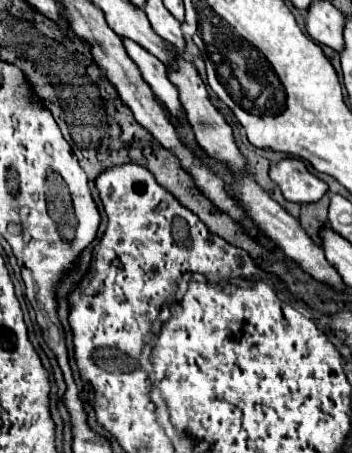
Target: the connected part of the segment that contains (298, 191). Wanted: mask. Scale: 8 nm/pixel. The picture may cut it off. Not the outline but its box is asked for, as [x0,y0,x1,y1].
[269,158,327,204]

